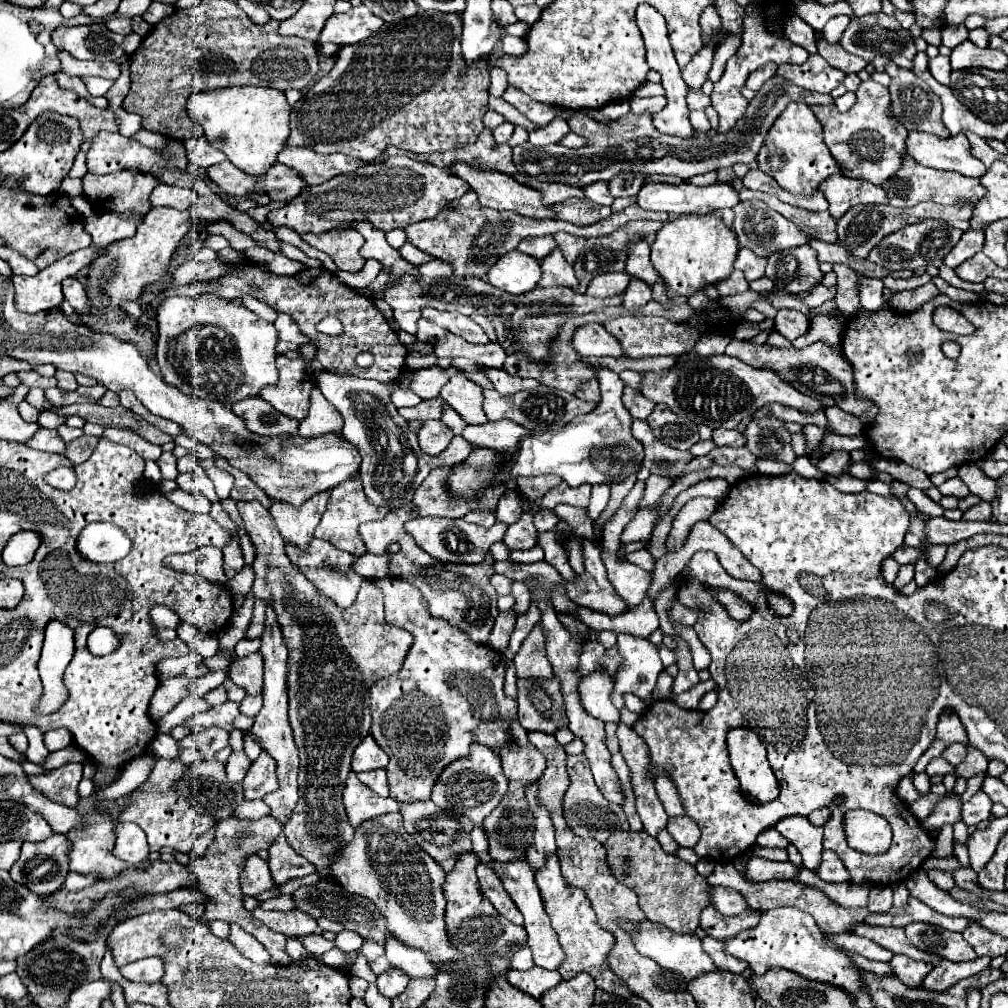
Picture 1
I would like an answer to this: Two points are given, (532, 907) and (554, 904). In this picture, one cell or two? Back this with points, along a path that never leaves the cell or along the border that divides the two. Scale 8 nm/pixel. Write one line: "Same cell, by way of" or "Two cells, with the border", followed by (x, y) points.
Two cells, with the border (535, 870), (535, 882), (544, 902), (544, 909), (548, 913), (552, 927), (556, 935), (558, 935), (558, 941), (564, 950), (564, 962), (557, 970)

